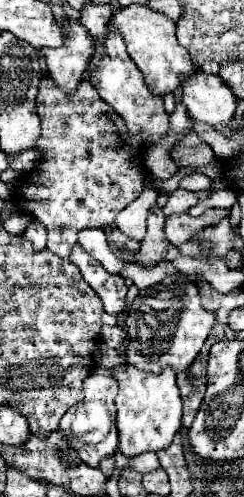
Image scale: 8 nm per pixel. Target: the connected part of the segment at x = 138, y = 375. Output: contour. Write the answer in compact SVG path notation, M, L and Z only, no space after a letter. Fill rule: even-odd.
M126 365L124 371L112 369L112 375L120 385L115 398L118 451L126 457L136 457L146 451L166 449L172 443L182 421L182 399L176 387L174 369L168 367L160 375L152 375Z

